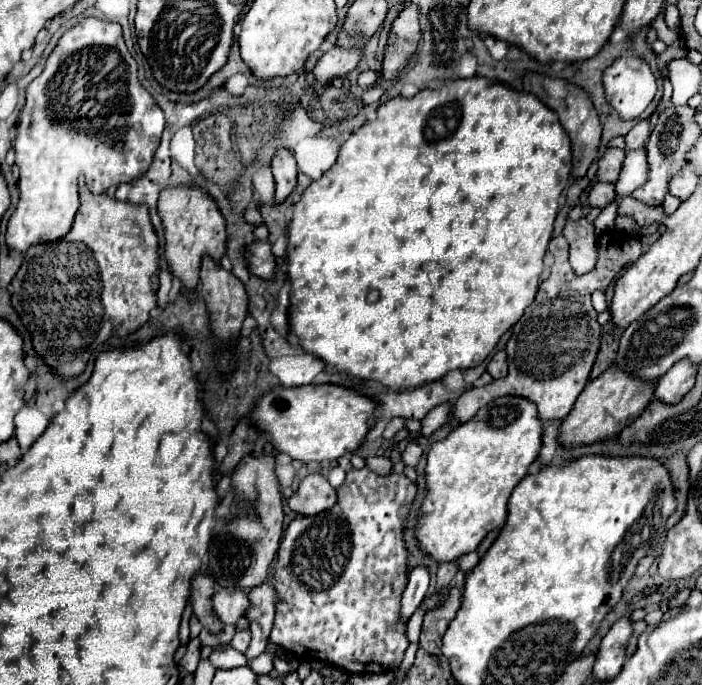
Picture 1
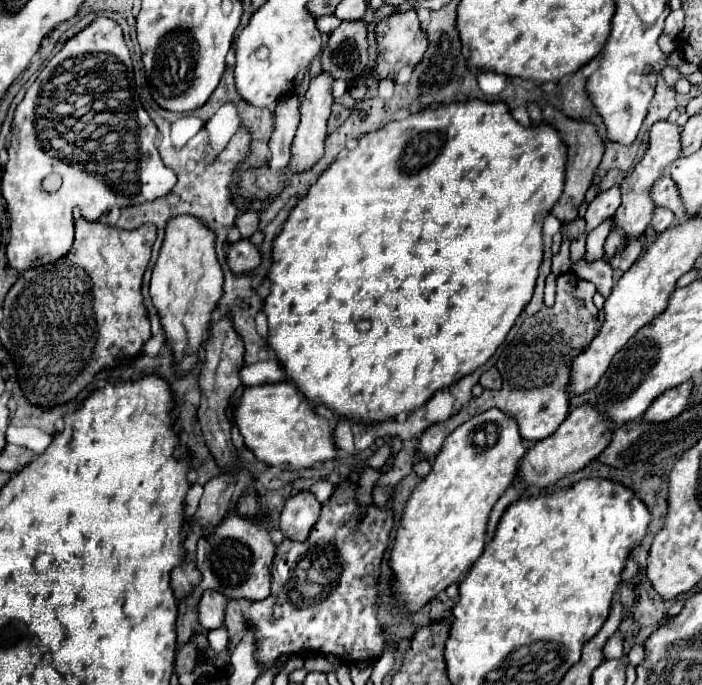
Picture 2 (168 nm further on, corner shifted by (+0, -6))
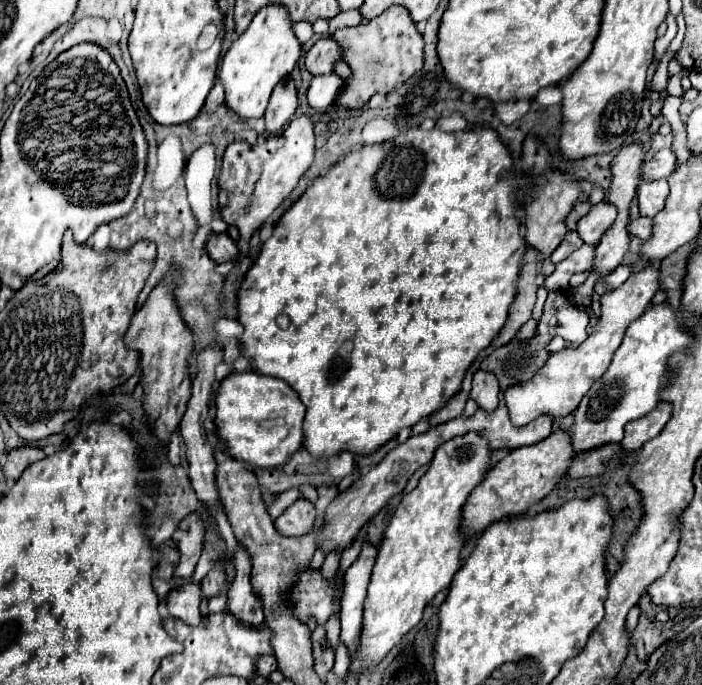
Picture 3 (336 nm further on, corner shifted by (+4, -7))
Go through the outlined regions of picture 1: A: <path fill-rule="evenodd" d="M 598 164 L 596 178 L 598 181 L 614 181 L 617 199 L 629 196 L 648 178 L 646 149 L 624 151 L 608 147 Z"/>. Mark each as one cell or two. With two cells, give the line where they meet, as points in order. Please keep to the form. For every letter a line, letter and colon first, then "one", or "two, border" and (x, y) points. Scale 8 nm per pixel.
A: two, border (624, 151), (623, 163), (615, 182)

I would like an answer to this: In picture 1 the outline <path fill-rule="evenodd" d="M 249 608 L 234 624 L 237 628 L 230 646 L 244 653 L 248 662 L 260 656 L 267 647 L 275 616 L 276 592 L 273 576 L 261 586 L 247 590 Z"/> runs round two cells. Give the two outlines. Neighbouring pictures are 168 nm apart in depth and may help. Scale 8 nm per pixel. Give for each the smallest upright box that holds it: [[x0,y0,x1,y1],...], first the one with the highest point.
[[244,576,276,662],[230,617,251,653]]

